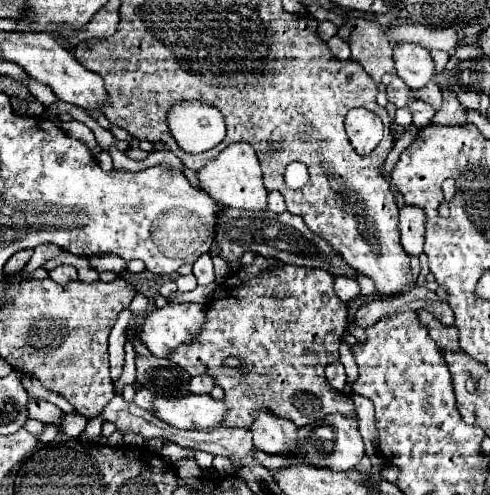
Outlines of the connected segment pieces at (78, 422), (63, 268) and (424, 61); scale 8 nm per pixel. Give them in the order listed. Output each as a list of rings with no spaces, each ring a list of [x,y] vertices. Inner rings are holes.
[[[67,414],[59,426],[67,436],[79,436],[87,426],[87,418],[81,414]]]
[[[61,264],[61,266],[57,266],[57,268],[53,268],[49,272],[49,278],[55,280],[57,284],[69,284],[69,282],[77,280],[77,270],[75,270],[75,266]]]
[[[397,44],[395,46],[395,68],[397,74],[405,80],[405,84],[413,90],[425,88],[435,76],[433,58],[427,48],[417,44]]]

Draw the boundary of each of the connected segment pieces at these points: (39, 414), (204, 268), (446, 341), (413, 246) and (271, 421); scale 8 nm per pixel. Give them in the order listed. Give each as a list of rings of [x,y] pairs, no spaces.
[[[31,400],[31,406],[29,408],[29,416],[35,418],[35,420],[41,420],[45,424],[57,424],[63,420],[65,412],[49,402],[43,402],[43,400]]]
[[[209,253],[200,256],[193,264],[192,270],[197,284],[211,284],[215,280],[213,262]]]
[[[419,310],[419,320],[429,328],[431,338],[437,342],[439,348],[447,350],[447,352],[463,352],[459,348],[459,340],[457,340],[457,330],[455,326],[443,326],[439,320],[433,318],[431,312],[427,310]]]
[[[403,206],[399,210],[399,232],[401,232],[401,246],[407,254],[419,256],[423,252],[425,242],[425,228],[427,228],[427,216],[425,210],[417,206]]]
[[[267,408],[257,410],[257,418],[249,426],[253,432],[255,448],[263,450],[267,454],[283,454],[283,452],[299,452],[295,438],[297,438],[297,426]]]

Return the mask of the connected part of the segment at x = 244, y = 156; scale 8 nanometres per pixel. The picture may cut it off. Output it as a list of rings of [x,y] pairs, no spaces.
[[[245,142],[227,146],[223,150],[223,154],[219,154],[215,160],[207,162],[205,168],[197,172],[197,176],[199,176],[201,188],[223,206],[241,208],[241,210],[267,210],[269,192],[263,184],[261,166],[259,166],[255,150]]]

